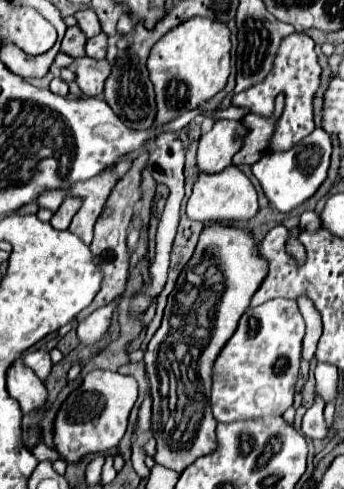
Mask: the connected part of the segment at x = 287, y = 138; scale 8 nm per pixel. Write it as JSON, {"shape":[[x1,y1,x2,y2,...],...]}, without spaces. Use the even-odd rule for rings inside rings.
{"shape":[[293,32,281,40,281,46,277,50,273,70,261,82,255,86,249,86,247,90,233,94,231,104,233,106,245,106,249,112,271,118,273,116,273,100,279,93,284,93,285,107,280,118,275,122,275,132,269,144,270,151,291,150,295,144,299,144,307,134,315,130,313,122,313,98,321,84,321,66,317,62,315,54,315,42,305,32]]}

